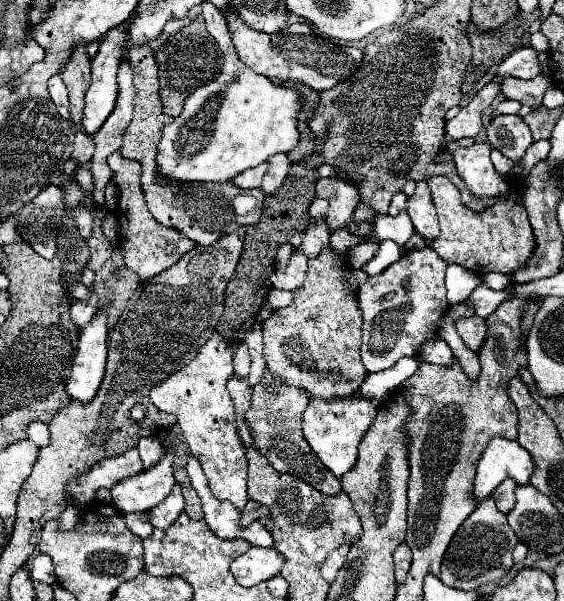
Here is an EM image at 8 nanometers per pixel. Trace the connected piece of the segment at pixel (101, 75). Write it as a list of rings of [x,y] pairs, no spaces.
[[[126,22],[106,34],[98,54],[92,60],[92,84],[86,92],[86,110],[82,116],[82,128],[94,134],[110,116],[116,96],[116,72],[120,64],[120,46],[126,42]]]

